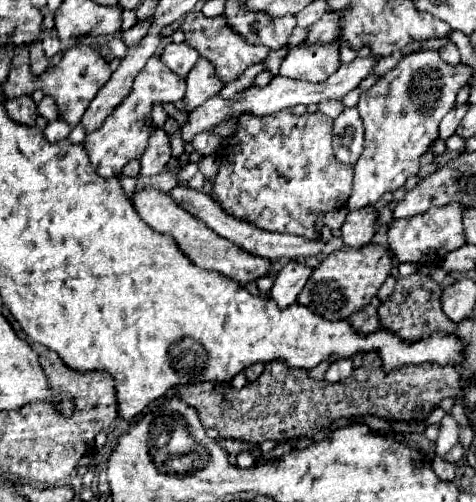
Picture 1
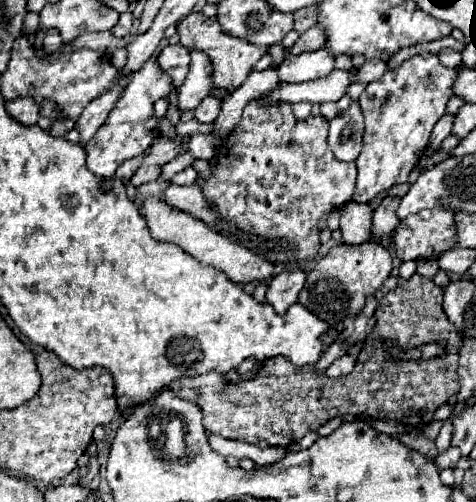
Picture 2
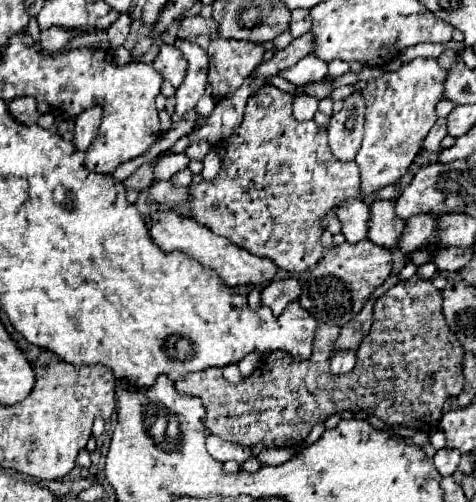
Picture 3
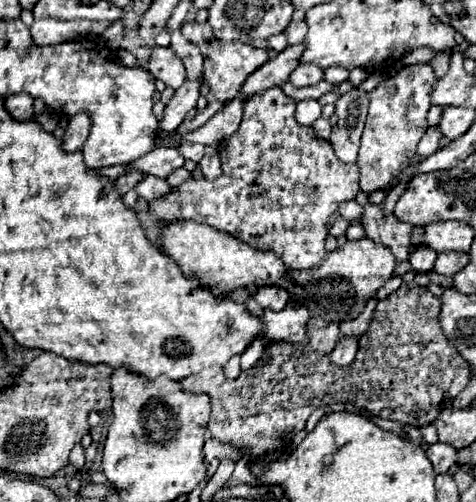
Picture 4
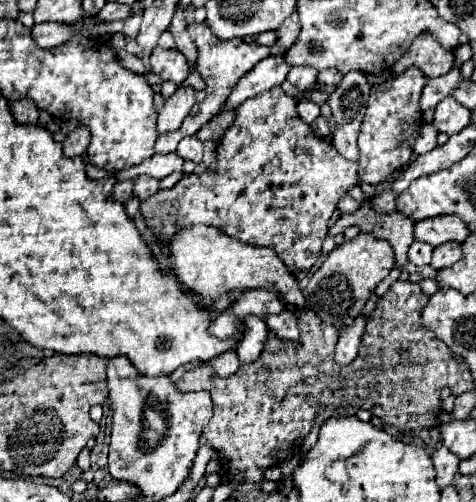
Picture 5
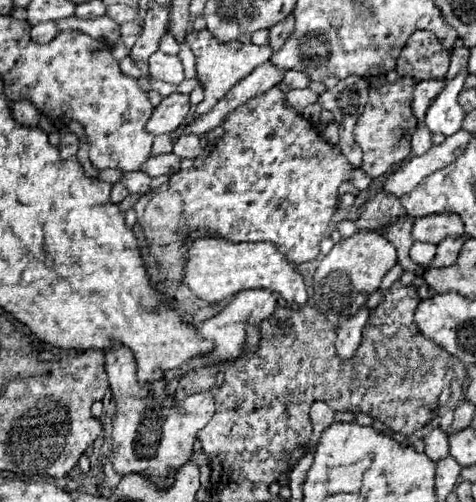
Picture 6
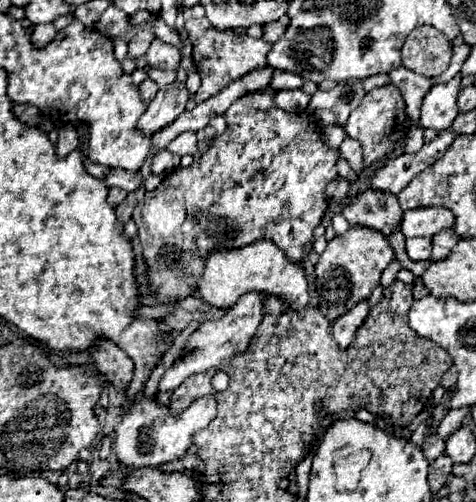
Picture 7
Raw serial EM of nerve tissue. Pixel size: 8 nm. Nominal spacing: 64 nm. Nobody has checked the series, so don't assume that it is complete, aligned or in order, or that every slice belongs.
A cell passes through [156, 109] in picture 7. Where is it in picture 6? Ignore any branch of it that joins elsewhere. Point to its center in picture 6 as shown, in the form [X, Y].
[169, 117]

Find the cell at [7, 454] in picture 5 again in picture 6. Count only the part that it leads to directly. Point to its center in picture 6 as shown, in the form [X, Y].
[36, 419]

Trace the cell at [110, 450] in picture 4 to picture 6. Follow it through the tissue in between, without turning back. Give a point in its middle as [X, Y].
[153, 435]

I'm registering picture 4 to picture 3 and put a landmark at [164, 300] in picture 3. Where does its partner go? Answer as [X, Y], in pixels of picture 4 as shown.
[170, 304]

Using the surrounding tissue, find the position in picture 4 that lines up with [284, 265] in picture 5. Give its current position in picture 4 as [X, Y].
[287, 263]

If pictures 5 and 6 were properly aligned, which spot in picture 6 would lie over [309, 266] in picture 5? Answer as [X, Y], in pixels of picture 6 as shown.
[308, 263]

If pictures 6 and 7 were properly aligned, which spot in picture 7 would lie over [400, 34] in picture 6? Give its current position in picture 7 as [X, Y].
[401, 31]

